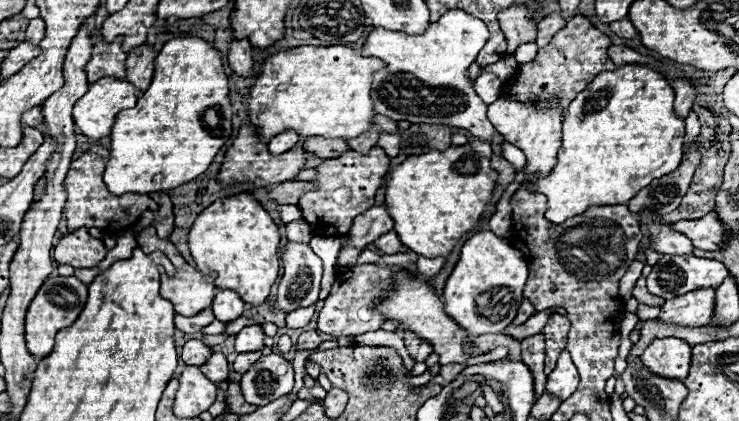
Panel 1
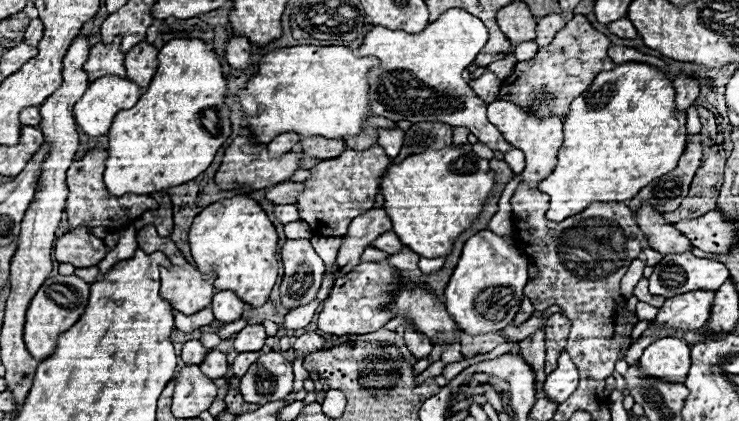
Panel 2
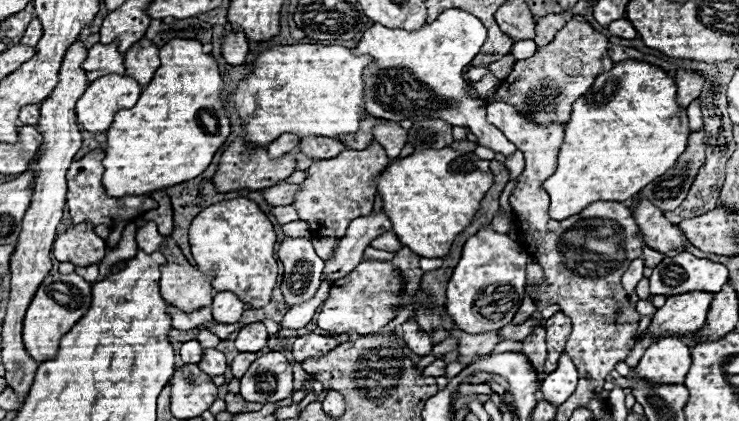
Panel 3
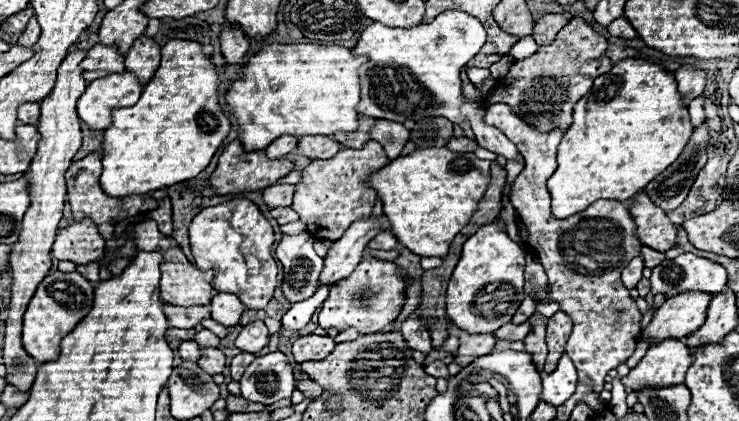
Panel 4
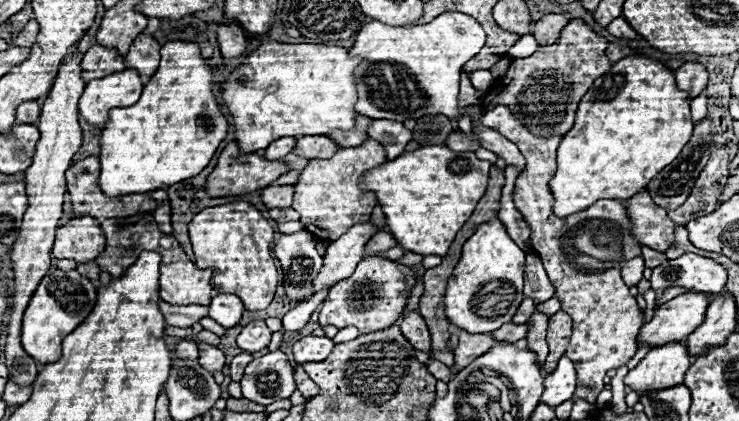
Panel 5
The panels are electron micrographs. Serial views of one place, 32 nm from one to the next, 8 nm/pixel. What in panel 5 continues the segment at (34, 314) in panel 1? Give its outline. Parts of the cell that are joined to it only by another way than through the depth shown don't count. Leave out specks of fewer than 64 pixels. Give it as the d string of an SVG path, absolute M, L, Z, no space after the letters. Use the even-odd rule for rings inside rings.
M50 270L50 274L38 284L26 312L24 312L24 326L22 326L22 346L26 354L30 354L36 362L46 364L60 358L60 344L86 314L94 308L96 298L96 286L92 280L84 278L76 270L62 272L62 270Z

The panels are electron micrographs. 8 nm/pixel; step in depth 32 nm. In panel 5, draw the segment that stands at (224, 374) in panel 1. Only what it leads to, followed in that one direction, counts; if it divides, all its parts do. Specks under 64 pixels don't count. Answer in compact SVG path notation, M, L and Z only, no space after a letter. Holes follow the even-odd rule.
M198 344L198 348L200 348L200 358L198 358L198 362L200 362L202 368L206 368L206 370L212 372L212 374L224 368L226 356L224 356L218 348L208 346L208 344Z

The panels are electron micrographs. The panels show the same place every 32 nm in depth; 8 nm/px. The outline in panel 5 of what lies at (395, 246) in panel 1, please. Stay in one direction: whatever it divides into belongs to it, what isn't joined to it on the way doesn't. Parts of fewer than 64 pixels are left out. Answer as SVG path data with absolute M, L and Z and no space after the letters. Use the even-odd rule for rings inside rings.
M378 232L376 236L370 238L370 242L366 244L364 250L366 250L366 254L370 254L370 250L378 252L378 250L390 250L394 246L398 246L398 242L394 240L394 236L390 232Z

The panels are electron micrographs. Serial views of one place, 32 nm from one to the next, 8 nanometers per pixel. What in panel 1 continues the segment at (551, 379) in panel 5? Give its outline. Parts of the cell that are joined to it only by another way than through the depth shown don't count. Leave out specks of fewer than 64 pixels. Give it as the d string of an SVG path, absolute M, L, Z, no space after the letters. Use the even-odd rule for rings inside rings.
M562 350L556 362L556 368L552 370L552 374L548 376L546 382L546 392L566 400L578 386L578 372L576 366L572 364L572 358L568 354L568 350Z

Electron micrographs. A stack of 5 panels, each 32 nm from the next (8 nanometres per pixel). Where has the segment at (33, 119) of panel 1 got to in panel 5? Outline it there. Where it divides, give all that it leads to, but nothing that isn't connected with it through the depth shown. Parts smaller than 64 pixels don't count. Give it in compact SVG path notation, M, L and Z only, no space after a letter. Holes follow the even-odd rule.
M22 102L16 110L16 120L22 124L34 124L40 118L40 106L38 102Z

